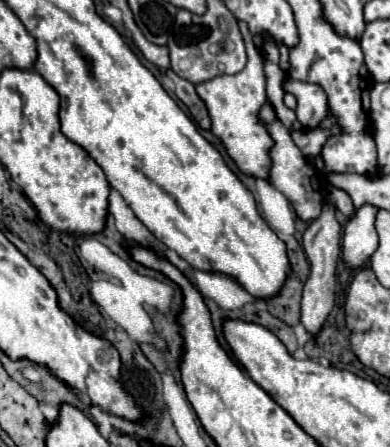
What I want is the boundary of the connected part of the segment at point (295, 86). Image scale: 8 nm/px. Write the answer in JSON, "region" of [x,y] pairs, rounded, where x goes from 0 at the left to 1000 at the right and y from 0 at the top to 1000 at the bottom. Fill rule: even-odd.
{"region":[[[738,177],[728,186],[728,204],[759,213],[759,257],[779,289],[815,289],[815,280],[841,262],[841,213],[831,208],[831,199],[821,199],[821,190]]]}

